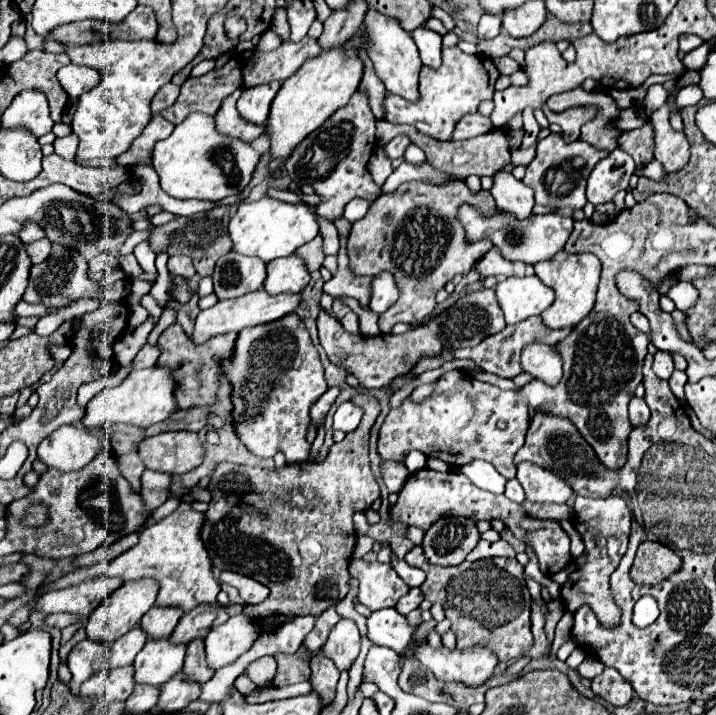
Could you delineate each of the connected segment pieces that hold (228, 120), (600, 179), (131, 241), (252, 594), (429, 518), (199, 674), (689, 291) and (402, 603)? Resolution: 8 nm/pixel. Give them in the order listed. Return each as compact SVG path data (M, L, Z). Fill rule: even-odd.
M238 88L230 97L226 97L226 99L222 101L222 107L220 107L218 113L214 115L214 119L216 119L218 131L220 131L222 135L232 135L232 137L236 137L236 139L244 139L246 143L250 143L250 141L254 141L256 137L260 137L266 129L264 129L264 125L248 123L248 121L244 121L244 119L238 115L238 111L236 111L236 101L238 101L238 97L240 97L242 91L242 88Z
M614 149L590 173L588 187L586 187L586 199L592 205L612 201L612 197L618 191L628 189L628 181L630 181L634 171L636 171L634 159L628 153L624 153L620 149Z
M154 226L144 231L134 231L123 244L120 254L125 255L133 252L136 245L149 239L150 233L153 229Z
M222 573L220 575L220 581L226 583L226 585L232 585L240 591L240 597L248 603L248 605L256 605L256 603L262 603L266 597L268 597L268 587L264 587L262 583L250 579L250 577L244 577L244 575L238 575L238 573Z
M422 469L406 481L404 489L398 493L396 505L390 509L390 519L406 523L406 525L420 527L424 531L444 515L464 515L464 517L470 517L472 521L480 521L480 519L486 519L486 521L500 519L500 521L504 521L504 525L510 527L510 531L520 541L524 541L525 544L532 543L531 547L534 547L540 571L546 573L548 577L558 573L566 563L572 561L570 559L570 537L560 527L558 521L528 517L526 511L520 509L518 503L506 499L504 495L492 495L488 491L478 489L462 473L454 473L454 471L438 473L438 471L432 471L432 469ZM546 555L550 555L548 567L546 567Z
M194 639L188 643L186 649L186 661L182 673L188 679L194 679L200 684L205 683L214 675L214 669L206 663L206 651L204 651L204 639Z
M688 281L674 283L666 295L674 301L676 309L680 309L680 311L682 311L682 307L692 307L692 303L696 303L696 289Z
M410 589L410 593L408 595L404 595L400 601L398 601L398 605L396 605L396 611L400 613L400 615L408 615L412 609L416 609L420 603L422 603L422 591L420 589Z

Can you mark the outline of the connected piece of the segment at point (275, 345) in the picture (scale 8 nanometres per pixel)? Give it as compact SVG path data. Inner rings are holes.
M296 313L278 319L276 323L266 323L260 327L248 327L238 333L236 359L228 363L224 375L232 383L232 403L234 403L234 427L240 441L256 457L274 457L278 451L286 455L288 463L306 461L310 455L310 443L306 441L306 427L310 423L310 407L326 389L324 367L318 359L318 351ZM288 373L288 393L292 407L296 411L308 411L308 417L288 415L282 397L282 377Z

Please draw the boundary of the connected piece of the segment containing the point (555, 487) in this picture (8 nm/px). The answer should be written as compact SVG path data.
M522 461L518 465L518 481L526 491L528 501L540 501L540 503L566 503L572 497L570 485L554 475L552 471L530 463Z

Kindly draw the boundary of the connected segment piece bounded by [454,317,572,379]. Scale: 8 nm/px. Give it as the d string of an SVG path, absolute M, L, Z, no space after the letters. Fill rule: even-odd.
M528 317L516 325L508 325L506 329L502 329L500 333L492 335L492 337L486 337L480 345L476 347L470 347L470 349L460 349L460 351L454 351L454 357L456 359L470 359L474 361L478 367L482 367L486 373L494 373L498 377L504 377L504 379L512 379L516 377L518 373L522 373L522 367L520 367L520 351L524 345L532 342L542 342L548 345L555 345L562 341L564 337L568 337L572 331L572 327L566 327L566 329L548 329L544 323L542 323L542 317Z

